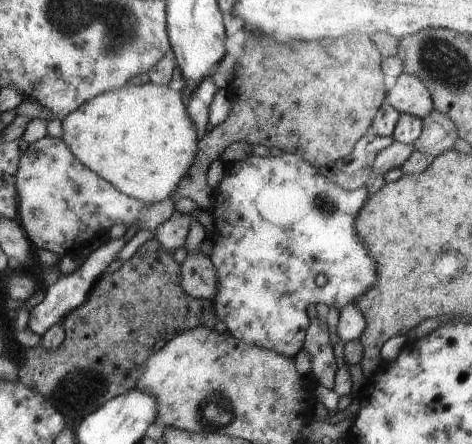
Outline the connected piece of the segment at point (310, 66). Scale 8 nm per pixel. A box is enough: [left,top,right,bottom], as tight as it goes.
[170,33,387,213]

